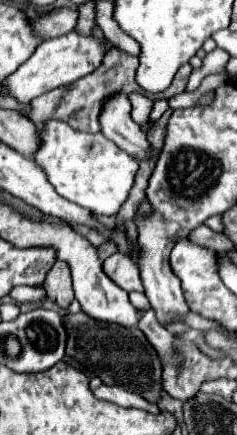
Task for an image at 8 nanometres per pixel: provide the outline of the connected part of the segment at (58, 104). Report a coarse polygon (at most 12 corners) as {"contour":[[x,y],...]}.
{"contour":[[118,50],[30,102],[34,124],[62,120],[100,132],[102,96],[142,92],[138,58]]}

